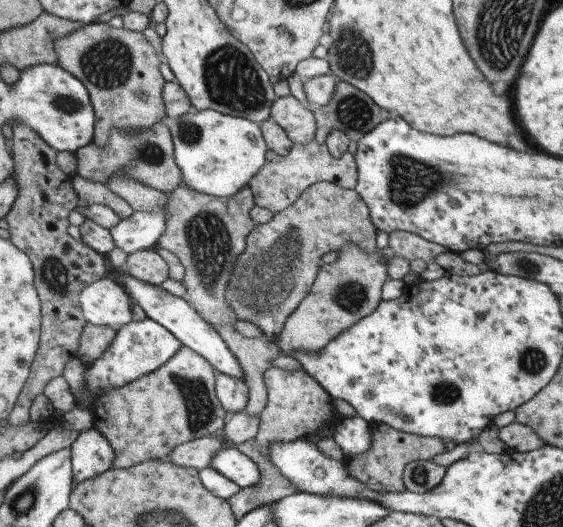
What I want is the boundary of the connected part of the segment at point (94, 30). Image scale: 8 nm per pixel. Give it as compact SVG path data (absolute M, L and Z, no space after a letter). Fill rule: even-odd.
M92 23L57 40L55 47L59 65L79 77L91 93L96 115L94 142L99 147L106 148L115 130L141 133L157 123L169 122L163 97L166 82L160 72L164 58L142 32Z

